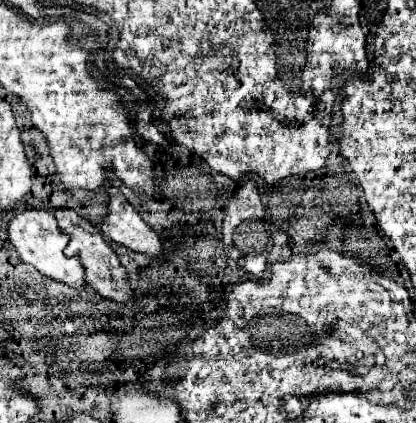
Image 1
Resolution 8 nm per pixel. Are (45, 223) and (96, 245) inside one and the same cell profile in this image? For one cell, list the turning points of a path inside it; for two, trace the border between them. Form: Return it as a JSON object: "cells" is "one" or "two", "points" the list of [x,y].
{"cells":"two","points":[[53,211],[60,230],[69,236],[68,245],[63,249],[63,253],[67,257],[78,257],[80,262],[83,263],[86,286]]}

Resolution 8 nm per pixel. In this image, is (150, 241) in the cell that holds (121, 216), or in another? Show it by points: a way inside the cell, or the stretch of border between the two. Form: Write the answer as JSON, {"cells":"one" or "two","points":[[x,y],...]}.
{"cells":"one","points":[[131,232]]}

